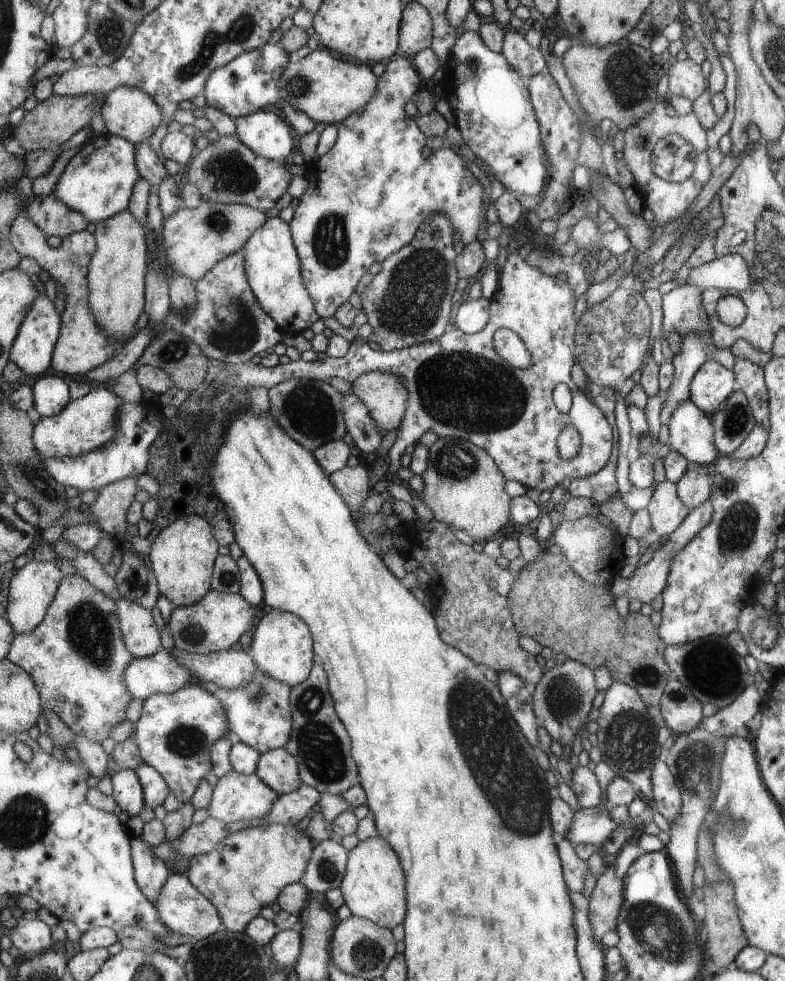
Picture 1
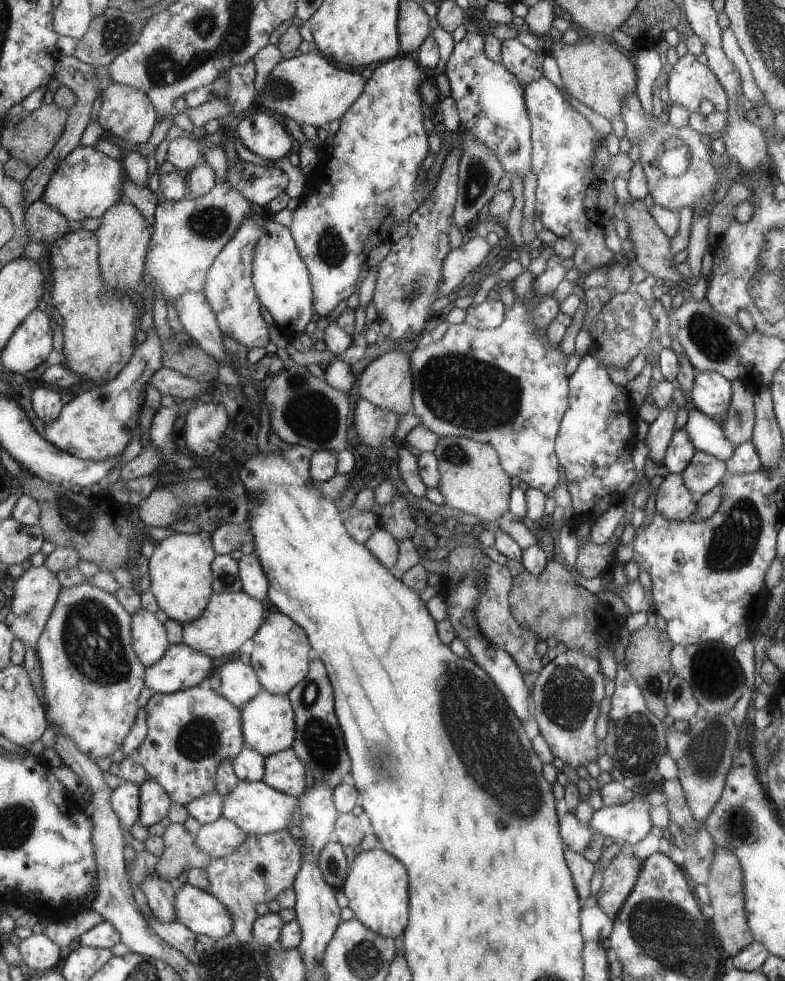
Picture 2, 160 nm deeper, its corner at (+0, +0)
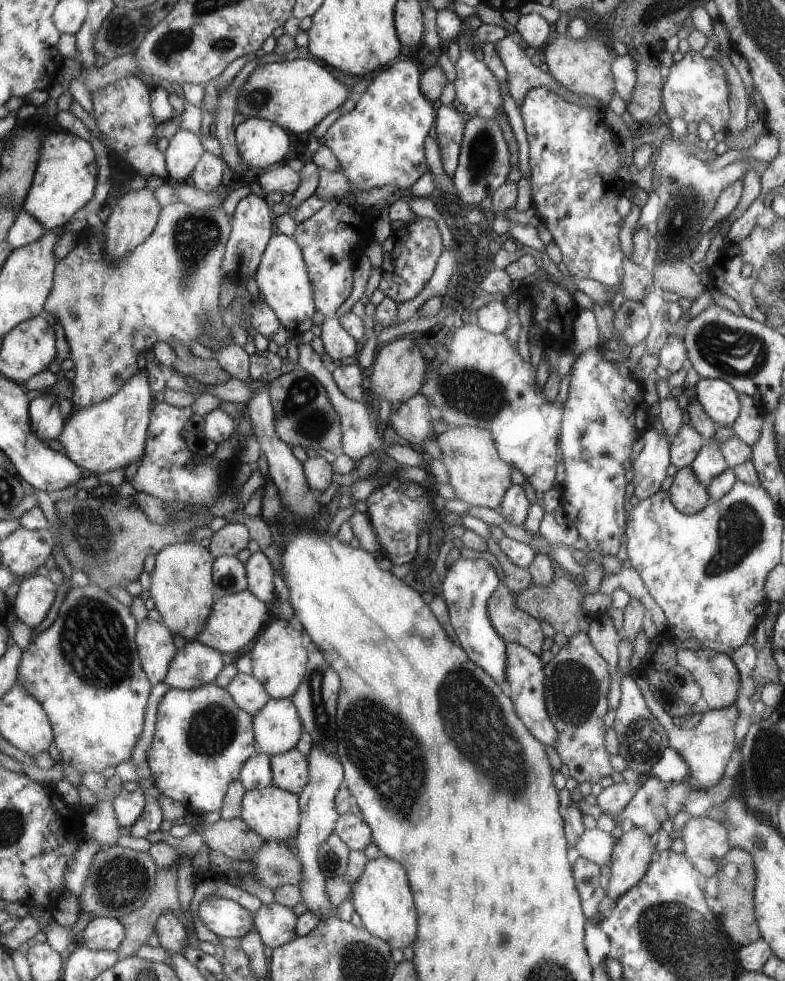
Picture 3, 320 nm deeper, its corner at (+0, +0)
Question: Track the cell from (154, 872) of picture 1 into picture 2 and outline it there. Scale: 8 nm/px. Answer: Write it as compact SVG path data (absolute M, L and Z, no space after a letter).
M155 872L145 876L141 890L147 898L148 906L161 922L170 923L177 921L176 915L176 883L170 883L158 877Z

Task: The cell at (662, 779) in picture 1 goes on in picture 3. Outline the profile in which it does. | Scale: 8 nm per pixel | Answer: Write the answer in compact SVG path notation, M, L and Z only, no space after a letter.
M691 816L681 828L679 838L683 842L684 856L704 879L716 875L723 854L730 850L723 826L705 816Z

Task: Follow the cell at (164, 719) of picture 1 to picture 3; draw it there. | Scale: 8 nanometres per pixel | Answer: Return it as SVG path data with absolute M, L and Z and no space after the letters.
M210 683L193 690L172 689L163 696L159 704L156 732L147 762L156 787L164 796L182 803L188 814L202 813L203 810L211 813L221 812L229 784L240 779L239 774L245 762L258 753L253 716L235 704L227 689Z

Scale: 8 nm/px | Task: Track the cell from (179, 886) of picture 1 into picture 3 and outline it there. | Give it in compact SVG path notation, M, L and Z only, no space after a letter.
M205 898L197 908L197 916L209 931L223 939L241 939L256 928L255 915L231 899Z

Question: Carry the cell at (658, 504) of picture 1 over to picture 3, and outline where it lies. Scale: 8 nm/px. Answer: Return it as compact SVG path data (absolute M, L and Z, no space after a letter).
M689 466L679 468L673 476L671 487L667 491L675 510L685 515L693 515L709 504L706 486L701 486Z

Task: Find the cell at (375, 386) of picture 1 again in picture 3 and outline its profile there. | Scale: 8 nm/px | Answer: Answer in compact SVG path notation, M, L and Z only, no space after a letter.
M401 338L383 347L372 364L371 375L368 377L369 388L389 403L407 402L415 394L420 393L419 386L425 373L425 362L419 352L419 346L411 338Z

